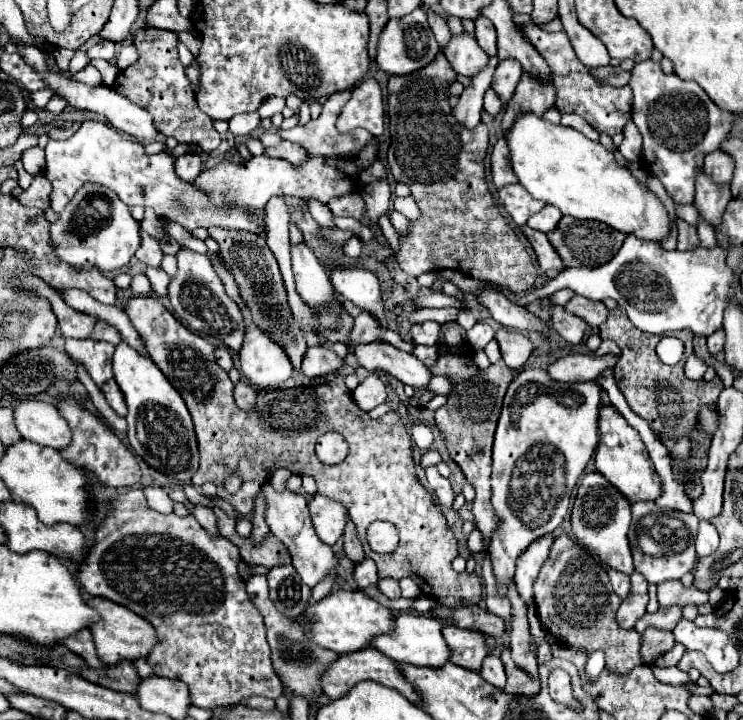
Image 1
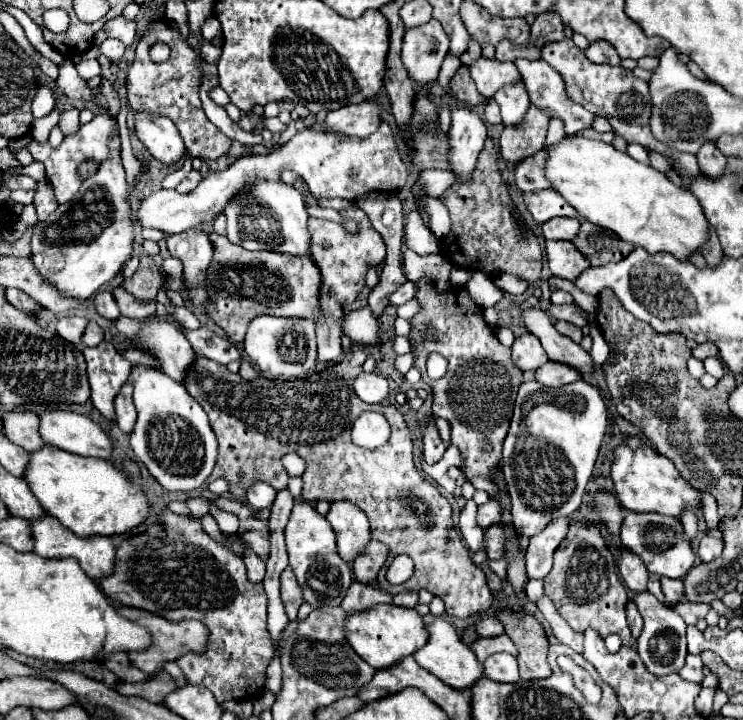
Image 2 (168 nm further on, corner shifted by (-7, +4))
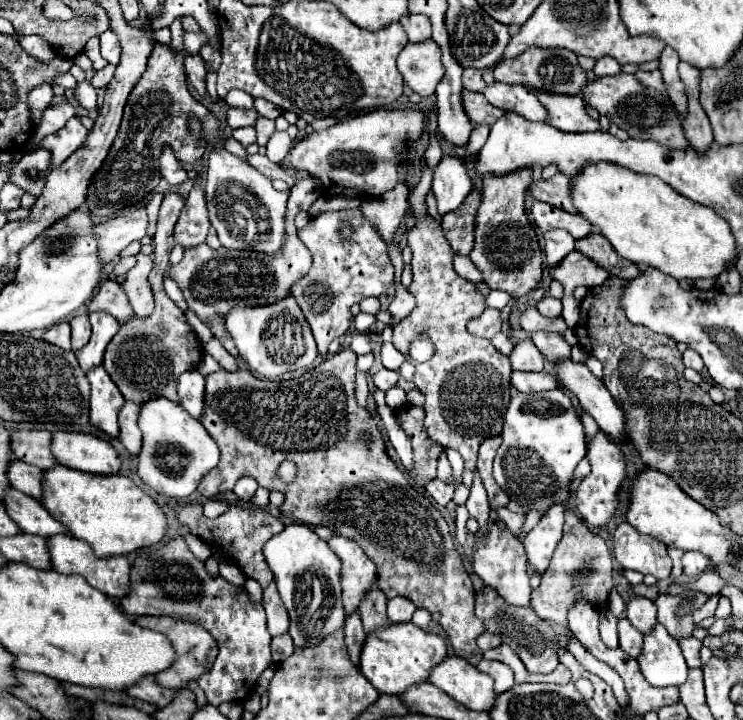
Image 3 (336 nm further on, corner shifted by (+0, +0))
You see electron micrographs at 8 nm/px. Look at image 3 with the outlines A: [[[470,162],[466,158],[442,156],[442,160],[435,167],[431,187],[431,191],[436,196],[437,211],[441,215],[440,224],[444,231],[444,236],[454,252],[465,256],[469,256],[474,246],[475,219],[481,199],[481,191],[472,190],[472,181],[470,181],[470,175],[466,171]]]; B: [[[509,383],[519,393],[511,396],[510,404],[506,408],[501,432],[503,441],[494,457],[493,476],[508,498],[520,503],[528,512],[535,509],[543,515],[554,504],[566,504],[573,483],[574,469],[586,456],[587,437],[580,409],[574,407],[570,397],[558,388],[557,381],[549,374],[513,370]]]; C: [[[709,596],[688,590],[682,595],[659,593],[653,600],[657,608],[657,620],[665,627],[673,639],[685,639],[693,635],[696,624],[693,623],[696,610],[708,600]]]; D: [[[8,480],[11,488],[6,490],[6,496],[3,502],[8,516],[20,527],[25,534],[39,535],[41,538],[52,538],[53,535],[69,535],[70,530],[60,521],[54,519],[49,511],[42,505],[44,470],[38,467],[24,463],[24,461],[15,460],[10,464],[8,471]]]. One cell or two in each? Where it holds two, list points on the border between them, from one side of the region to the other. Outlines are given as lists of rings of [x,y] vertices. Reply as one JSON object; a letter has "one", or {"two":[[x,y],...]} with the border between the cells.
{"A":{"two":[[471,189],[455,210],[441,216]]},"B":{"two":[[557,387],[536,392],[519,393]]},"C":"one","D":{"two":[[11,488],[21,490],[40,501]]}}

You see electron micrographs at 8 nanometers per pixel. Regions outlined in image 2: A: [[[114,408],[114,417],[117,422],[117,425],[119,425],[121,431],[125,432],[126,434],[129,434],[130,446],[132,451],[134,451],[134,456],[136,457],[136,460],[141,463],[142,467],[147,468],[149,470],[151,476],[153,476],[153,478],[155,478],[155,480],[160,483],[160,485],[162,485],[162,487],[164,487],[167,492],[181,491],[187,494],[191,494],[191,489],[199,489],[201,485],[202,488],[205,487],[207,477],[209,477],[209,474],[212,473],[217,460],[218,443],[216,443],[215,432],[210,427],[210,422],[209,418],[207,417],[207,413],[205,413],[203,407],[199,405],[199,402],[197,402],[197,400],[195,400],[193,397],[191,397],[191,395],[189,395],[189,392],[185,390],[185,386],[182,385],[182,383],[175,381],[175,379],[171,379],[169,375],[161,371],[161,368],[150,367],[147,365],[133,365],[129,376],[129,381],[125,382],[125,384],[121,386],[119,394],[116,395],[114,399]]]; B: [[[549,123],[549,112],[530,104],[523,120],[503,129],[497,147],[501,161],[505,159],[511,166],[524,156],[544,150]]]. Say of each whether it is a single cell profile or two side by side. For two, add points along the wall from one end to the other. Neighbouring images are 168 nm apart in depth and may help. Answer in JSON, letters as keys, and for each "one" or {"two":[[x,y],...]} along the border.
{"A":{"two":[[129,380],[132,388],[131,399],[136,411],[136,418],[131,427],[130,434]]},"B":"one"}

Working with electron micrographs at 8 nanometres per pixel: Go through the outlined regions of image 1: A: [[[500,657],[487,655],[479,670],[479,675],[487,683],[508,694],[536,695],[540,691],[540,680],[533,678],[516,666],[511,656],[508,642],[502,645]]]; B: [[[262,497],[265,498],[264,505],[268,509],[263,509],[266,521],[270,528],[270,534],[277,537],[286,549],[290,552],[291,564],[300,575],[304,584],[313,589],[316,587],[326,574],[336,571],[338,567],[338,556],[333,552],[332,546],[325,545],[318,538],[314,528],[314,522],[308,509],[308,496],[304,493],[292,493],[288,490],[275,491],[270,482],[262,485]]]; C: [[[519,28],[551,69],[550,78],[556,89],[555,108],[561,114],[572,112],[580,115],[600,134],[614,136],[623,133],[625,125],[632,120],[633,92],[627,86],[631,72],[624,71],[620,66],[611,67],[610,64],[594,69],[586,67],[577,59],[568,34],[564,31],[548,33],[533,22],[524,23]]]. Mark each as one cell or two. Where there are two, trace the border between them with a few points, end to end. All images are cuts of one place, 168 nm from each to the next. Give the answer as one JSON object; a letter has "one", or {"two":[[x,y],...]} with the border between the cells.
{"A":{"two":[[500,657],[506,676],[503,690]]},"B":"one","C":{"two":[[590,68],[589,70],[601,81],[616,86],[626,86]]}}

